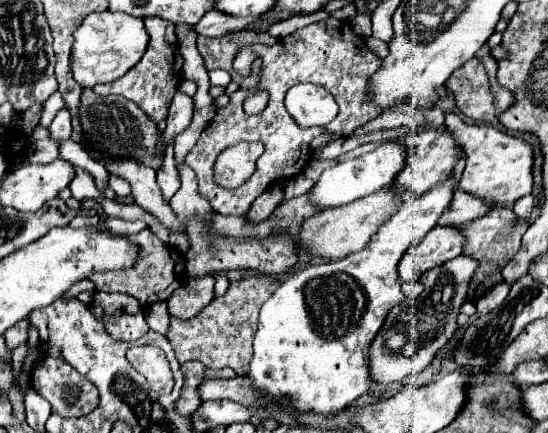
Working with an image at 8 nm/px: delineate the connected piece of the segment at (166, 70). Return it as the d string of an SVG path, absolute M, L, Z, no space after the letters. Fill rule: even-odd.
M156 16L146 18L144 20L146 30L150 34L150 42L148 42L148 50L142 56L142 60L130 68L124 76L120 76L114 82L106 82L106 84L98 84L92 90L98 96L108 96L108 94L118 94L124 96L132 102L136 102L140 108L144 108L144 112L154 118L154 122L162 122L168 116L168 108L174 92L178 88L180 82L180 70L182 70L182 56L178 52L178 44L176 44L176 34L174 34L174 26L166 24L166 20L158 20Z

